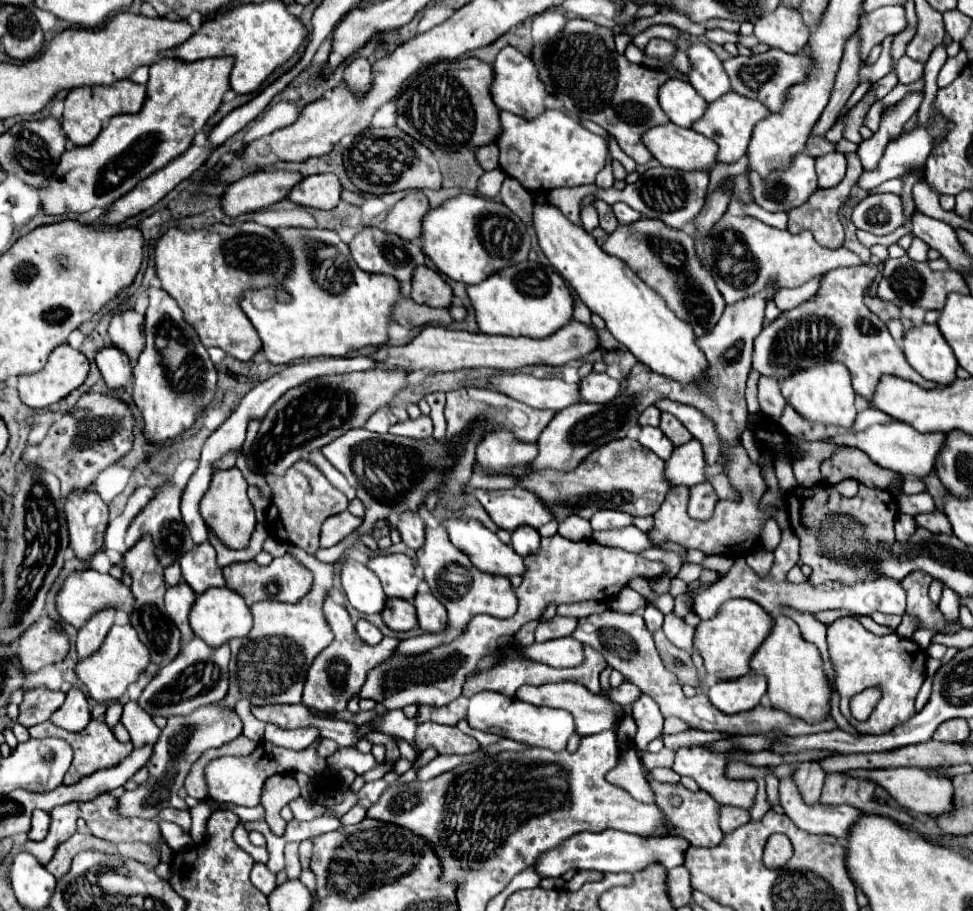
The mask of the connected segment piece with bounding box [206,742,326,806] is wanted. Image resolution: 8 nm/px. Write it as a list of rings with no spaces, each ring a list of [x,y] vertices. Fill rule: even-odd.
[[[260,742],[256,746],[256,750],[246,758],[212,760],[206,766],[206,782],[208,782],[210,796],[216,802],[230,802],[230,804],[238,804],[238,806],[258,806],[260,792],[262,792],[266,778],[270,778],[274,774],[290,774],[290,772],[304,772],[308,776],[320,774],[326,768],[326,762],[320,762],[316,748],[318,748],[318,742],[314,742],[312,746],[308,746],[302,752],[270,746],[270,742]]]

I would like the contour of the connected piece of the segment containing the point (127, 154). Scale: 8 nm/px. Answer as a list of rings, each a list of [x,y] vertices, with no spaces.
[[[162,58],[158,64],[150,66],[150,80],[146,84],[146,102],[138,114],[122,114],[108,120],[106,128],[98,134],[98,138],[88,146],[76,146],[66,150],[54,170],[54,178],[50,178],[50,186],[40,192],[40,206],[44,214],[60,216],[68,212],[90,212],[92,208],[106,208],[126,192],[130,192],[138,182],[164,168],[170,160],[184,154],[192,144],[194,136],[204,128],[206,120],[220,108],[224,92],[228,86],[232,58],[206,58],[202,62],[178,62],[174,58]]]

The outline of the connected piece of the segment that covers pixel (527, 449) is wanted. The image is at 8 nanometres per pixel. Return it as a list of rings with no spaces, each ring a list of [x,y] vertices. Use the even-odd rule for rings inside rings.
[[[490,430],[486,438],[476,446],[476,462],[494,472],[502,472],[508,466],[534,462],[538,446],[530,442],[518,442],[510,430]]]

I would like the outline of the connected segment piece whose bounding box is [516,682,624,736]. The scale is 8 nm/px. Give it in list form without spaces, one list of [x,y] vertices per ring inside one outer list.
[[[558,682],[558,684],[542,684],[542,686],[530,686],[524,684],[516,690],[516,698],[534,706],[548,706],[548,708],[562,708],[566,712],[572,714],[576,730],[582,730],[582,736],[590,736],[590,734],[598,734],[602,730],[614,730],[618,716],[624,714],[624,708],[610,702],[604,696],[596,696],[592,692],[588,692],[586,688],[582,688],[578,682]]]

